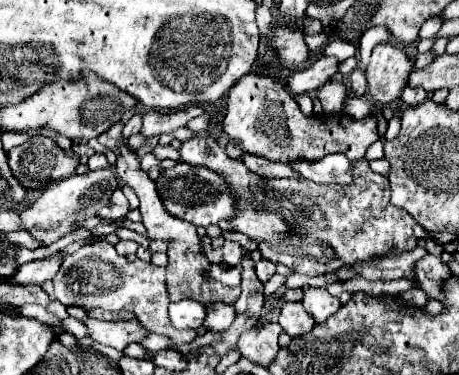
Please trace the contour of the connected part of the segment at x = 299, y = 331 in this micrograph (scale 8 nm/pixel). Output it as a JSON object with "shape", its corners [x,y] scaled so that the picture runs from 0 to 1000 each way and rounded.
{"shape":[[[621,805],[621,811],[612,816],[608,864],[612,864],[612,875],[617,875],[634,901],[651,901],[651,896],[678,885],[682,869],[686,869],[682,848],[660,827],[656,805],[647,805],[647,811]]]}

